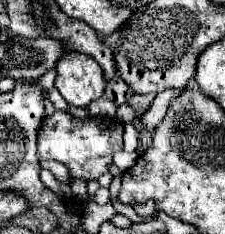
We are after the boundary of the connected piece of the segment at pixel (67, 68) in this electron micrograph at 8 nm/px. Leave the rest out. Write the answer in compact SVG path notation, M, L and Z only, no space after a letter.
M66 53L58 61L56 71L58 75L54 87L70 105L88 107L92 101L102 97L106 81L100 65L94 59L82 53Z

